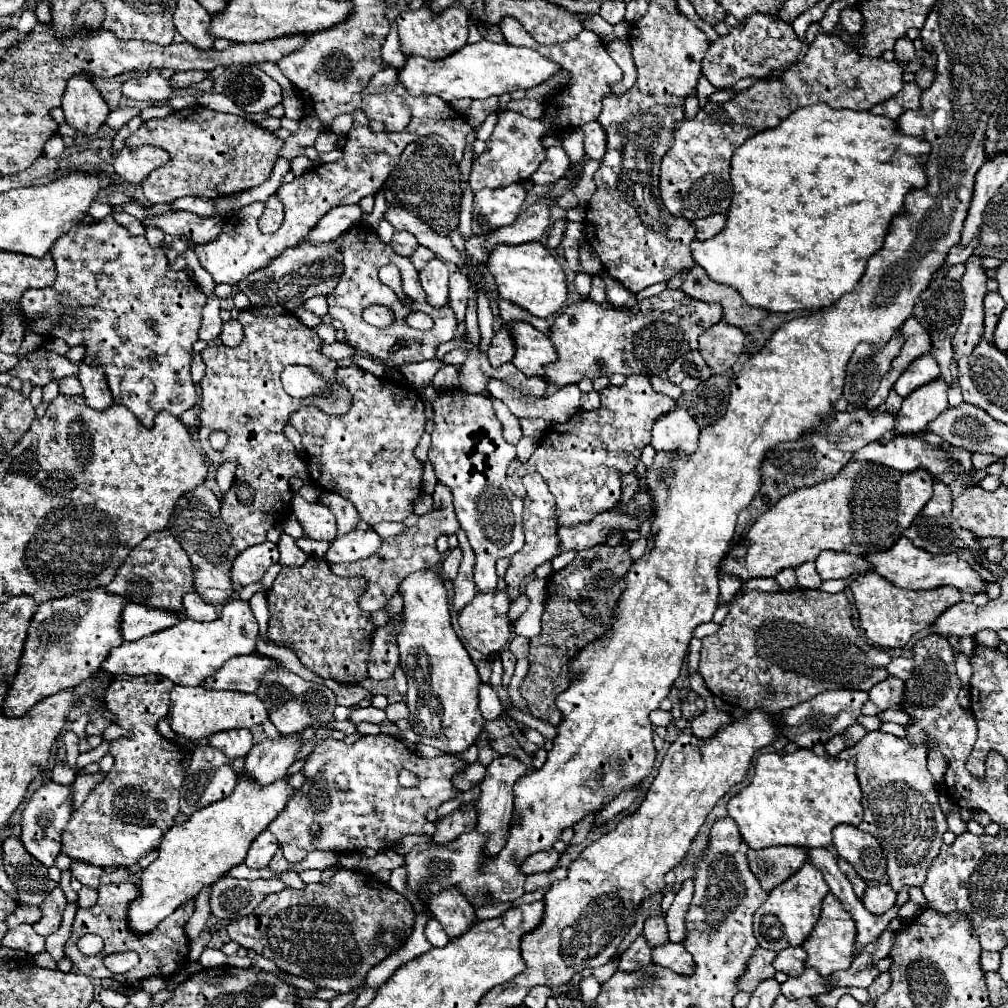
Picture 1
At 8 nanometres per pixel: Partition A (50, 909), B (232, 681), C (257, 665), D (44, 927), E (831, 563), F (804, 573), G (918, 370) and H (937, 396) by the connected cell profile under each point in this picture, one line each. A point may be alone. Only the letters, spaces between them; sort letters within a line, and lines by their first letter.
A D
B C
E
F
G
H

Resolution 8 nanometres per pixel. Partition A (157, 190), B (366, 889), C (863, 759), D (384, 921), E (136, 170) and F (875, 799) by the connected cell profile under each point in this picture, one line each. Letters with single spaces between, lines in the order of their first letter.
A
B D
C F
E

